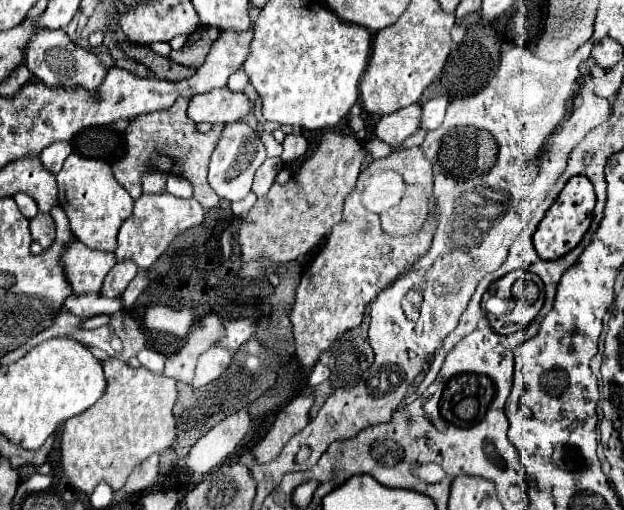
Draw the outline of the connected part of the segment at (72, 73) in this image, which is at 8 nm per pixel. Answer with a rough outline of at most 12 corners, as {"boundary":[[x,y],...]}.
{"boundary":[[29,41],[25,63],[49,87],[95,91],[105,69],[81,51]]}

